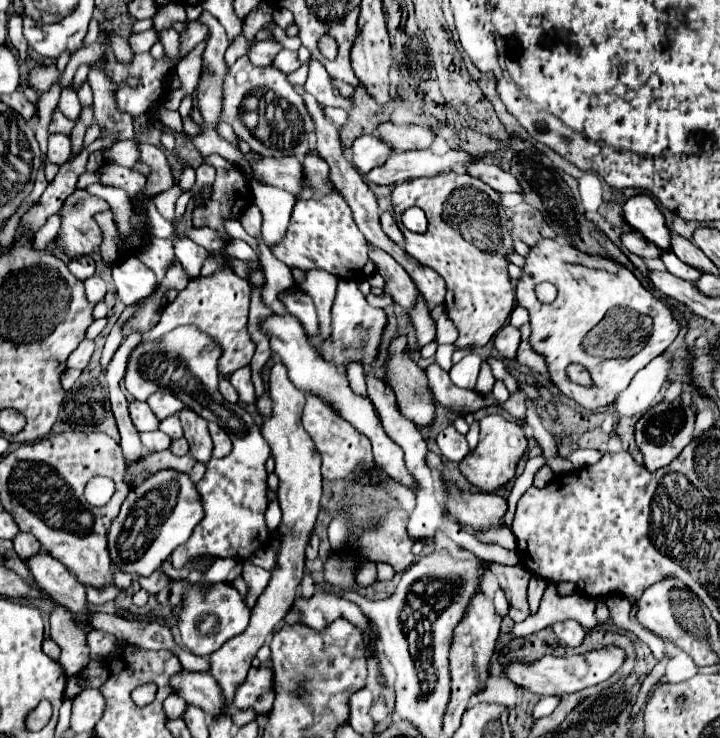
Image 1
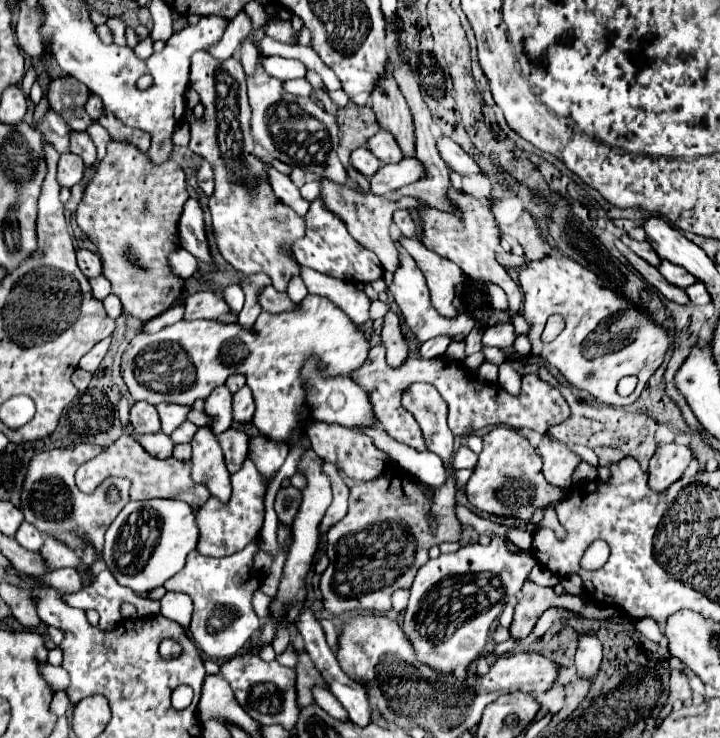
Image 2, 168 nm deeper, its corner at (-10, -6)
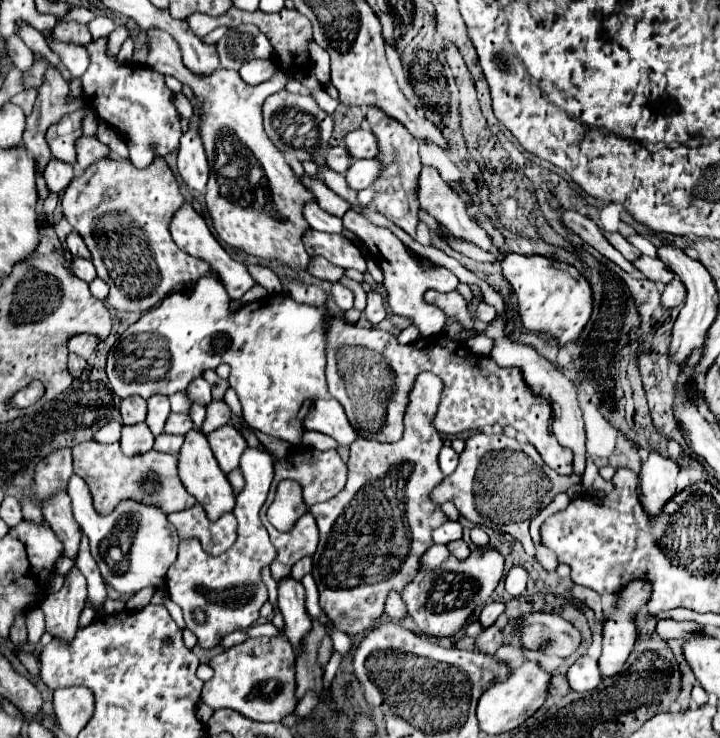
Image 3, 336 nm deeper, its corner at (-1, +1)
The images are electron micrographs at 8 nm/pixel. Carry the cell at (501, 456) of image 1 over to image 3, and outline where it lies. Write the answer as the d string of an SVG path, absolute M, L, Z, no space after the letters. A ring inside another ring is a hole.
M475 433L467 439L465 451L461 453L457 469L447 475L431 493L431 499L441 505L443 501L453 501L461 515L465 515L469 521L477 525L485 525L491 529L499 529L503 533L511 533L517 541L521 541L523 549L529 557L535 557L535 545L529 535L529 521L551 503L551 499L567 491L571 485L579 485L579 475L557 475L551 469L543 467L543 461L533 445L519 443L517 439L511 439L507 435L487 435L487 433ZM501 451L521 451L527 457L497 457ZM529 461L539 465L535 475L535 467L529 467Z

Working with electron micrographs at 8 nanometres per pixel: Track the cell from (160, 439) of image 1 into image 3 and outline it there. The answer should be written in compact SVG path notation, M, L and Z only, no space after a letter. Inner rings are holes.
M137 423L137 425L125 425L121 433L121 449L125 455L139 455L145 451L151 451L155 443L153 433L149 431L147 423Z

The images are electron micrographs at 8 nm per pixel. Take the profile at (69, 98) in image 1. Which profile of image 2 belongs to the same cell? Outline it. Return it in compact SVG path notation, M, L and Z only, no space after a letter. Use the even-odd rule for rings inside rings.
M98 122L88 128L88 134L90 134L90 138L94 140L94 144L98 148L98 162L100 162L106 156L106 146L108 146L108 142L112 142L112 138L106 132L106 128L102 128Z

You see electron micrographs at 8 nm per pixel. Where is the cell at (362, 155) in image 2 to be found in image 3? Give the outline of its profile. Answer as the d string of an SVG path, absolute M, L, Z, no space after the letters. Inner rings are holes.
M339 145L339 147L331 147L327 151L327 165L339 173L345 175L345 171L349 169L349 151L345 151L345 145Z

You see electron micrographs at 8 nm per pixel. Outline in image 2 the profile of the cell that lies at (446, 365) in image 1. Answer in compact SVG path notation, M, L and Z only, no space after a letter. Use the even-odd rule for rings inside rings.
M498 322L494 326L488 326L482 336L484 346L496 346L496 348L510 348L514 344L516 330L510 326L510 322Z

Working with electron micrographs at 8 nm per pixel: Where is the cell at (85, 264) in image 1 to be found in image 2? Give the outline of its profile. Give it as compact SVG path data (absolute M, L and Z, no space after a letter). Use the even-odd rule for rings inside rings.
M78 250L78 266L84 272L86 278L94 278L98 274L102 274L102 262L98 258L98 254L90 252L90 250Z

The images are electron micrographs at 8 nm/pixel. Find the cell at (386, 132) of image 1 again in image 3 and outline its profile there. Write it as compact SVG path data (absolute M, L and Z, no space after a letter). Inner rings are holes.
M369 129L351 131L345 137L345 145L347 145L347 151L351 153L353 159L373 159L379 151L377 139L371 135Z

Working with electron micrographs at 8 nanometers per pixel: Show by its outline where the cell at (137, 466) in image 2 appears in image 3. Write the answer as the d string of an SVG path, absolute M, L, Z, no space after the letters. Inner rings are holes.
M85 441L73 447L73 467L75 475L79 475L93 497L93 507L97 513L107 515L115 509L115 505L129 497L137 499L149 505L161 507L167 515L175 511L189 509L197 503L193 495L189 495L177 475L177 457L159 453L159 451L147 451L137 457L127 457L121 453L121 445L117 443L99 443L99 441Z

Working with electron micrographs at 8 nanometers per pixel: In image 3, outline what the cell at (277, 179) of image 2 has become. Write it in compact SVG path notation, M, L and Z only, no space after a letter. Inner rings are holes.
M307 201L303 205L303 215L305 215L309 227L315 231L325 231L325 233L341 233L343 231L341 219L325 213L315 201Z

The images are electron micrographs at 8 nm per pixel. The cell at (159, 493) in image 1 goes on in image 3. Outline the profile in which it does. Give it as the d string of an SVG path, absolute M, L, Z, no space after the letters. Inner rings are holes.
M77 475L71 477L67 493L73 501L73 515L75 515L77 523L81 523L83 533L89 537L91 555L97 561L97 567L99 567L103 579L107 581L107 585L111 585L119 593L133 595L143 587L159 587L165 583L167 569L177 559L179 539L175 537L175 529L161 509L149 507L141 501L123 499L109 515L99 515L93 509L89 488L85 485L85 481L81 481L81 477L77 477ZM113 549L117 549L121 557L117 557L117 553L113 553L113 561L107 561L107 557Z

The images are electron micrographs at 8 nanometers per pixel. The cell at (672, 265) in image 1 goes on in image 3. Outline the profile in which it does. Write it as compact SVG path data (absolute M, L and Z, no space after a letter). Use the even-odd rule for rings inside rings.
M639 257L637 261L633 261L633 265L651 281L661 281L661 283L671 283L673 281L673 271L669 267L665 267L663 261L659 261L657 257Z

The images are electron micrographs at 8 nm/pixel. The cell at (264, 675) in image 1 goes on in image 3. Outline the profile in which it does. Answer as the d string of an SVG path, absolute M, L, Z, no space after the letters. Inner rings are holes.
M281 637L247 639L215 655L209 665L215 675L203 685L203 703L213 709L229 707L253 721L281 721L295 711L295 651L291 643Z

